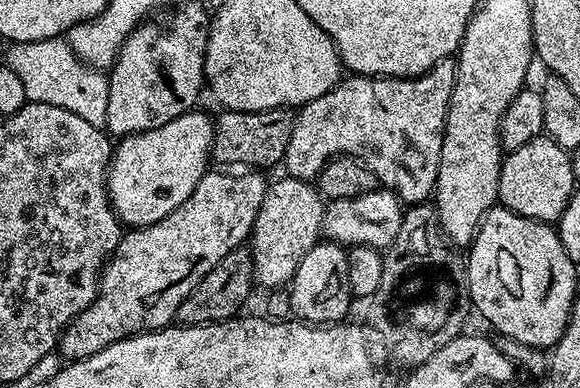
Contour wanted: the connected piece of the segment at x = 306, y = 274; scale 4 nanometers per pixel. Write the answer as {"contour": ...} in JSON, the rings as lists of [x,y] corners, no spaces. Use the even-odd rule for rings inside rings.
{"contour":[[[319,242],[303,254],[303,262],[287,284],[289,306],[294,317],[311,324],[331,324],[346,319],[349,312],[349,279],[347,278],[347,251],[342,245]]]}

